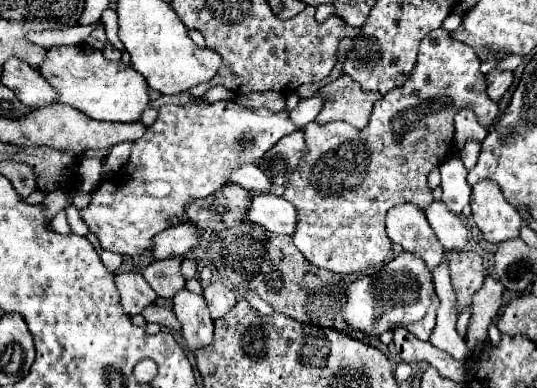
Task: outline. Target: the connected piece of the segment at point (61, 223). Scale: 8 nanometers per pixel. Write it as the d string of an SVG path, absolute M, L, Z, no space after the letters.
M64 211L60 212L60 214L56 214L56 218L50 220L48 230L60 232L60 234L68 234L68 232L70 232L70 226L68 226L68 220L66 220L66 216L64 216Z

